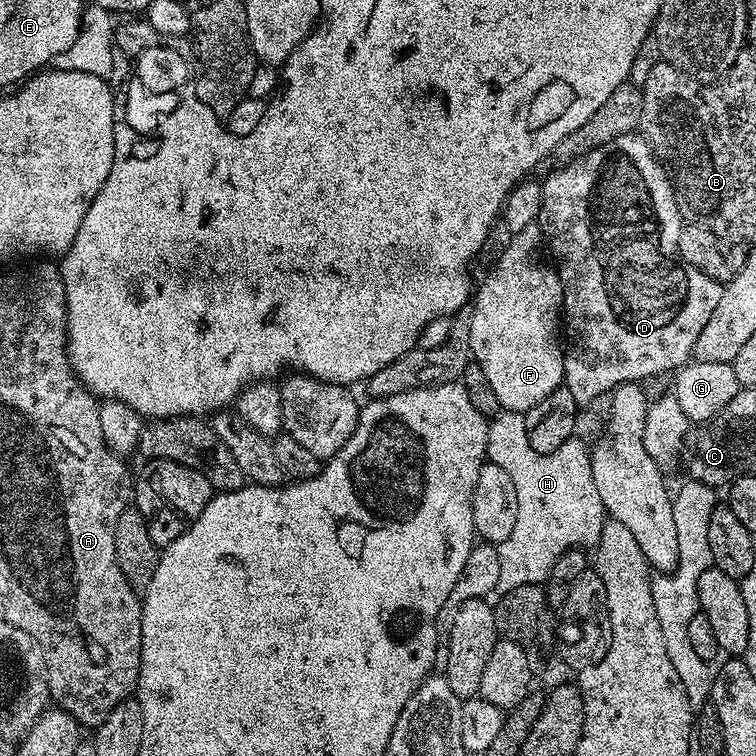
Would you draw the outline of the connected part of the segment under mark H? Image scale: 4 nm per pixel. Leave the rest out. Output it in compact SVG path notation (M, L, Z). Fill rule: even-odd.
M500 411L489 421L488 434L487 434L487 461L496 466L500 466L502 470L509 475L514 483L514 492L517 495L517 519L514 522L513 531L510 537L497 545L499 550L498 554L498 586L497 591L499 593L509 592L512 589L517 589L518 586L524 586L528 584L539 584L545 583L548 579L549 572L552 570L552 566L556 560L570 549L579 547L582 543L590 538L590 540L599 539L601 530L603 528L603 522L606 518L604 507L602 506L601 499L598 495L598 490L595 489L594 485L594 474L592 468L592 459L588 444L579 439L578 436L573 436L566 442L562 443L557 450L550 452L542 452L534 449L534 446L530 445L529 439L526 436L525 430L525 418L521 412L505 412Z

